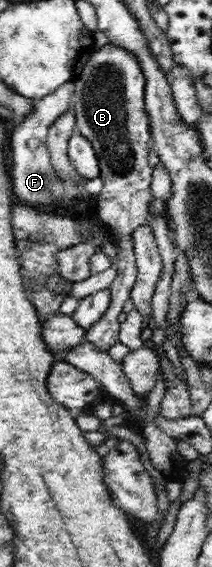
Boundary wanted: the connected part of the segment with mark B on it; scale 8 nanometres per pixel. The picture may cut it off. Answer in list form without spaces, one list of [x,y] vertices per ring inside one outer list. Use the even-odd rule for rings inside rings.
[[[110,42],[95,50],[74,83],[76,89],[72,104],[76,128],[96,148],[101,165],[100,178],[104,181],[98,200],[98,217],[109,225],[110,238],[115,242],[117,250],[114,264],[119,267],[119,272],[110,284],[111,306],[93,326],[86,329],[85,338],[95,350],[108,354],[111,347],[120,341],[123,323],[117,318],[123,312],[123,304],[130,298],[137,274],[135,234],[151,222],[154,170],[149,167],[148,153],[152,136],[150,116],[145,104],[148,78],[144,62],[136,52],[124,45]]]

